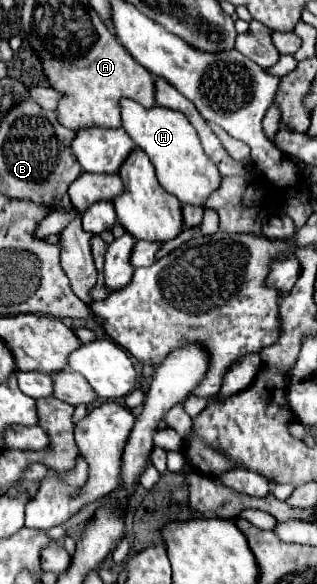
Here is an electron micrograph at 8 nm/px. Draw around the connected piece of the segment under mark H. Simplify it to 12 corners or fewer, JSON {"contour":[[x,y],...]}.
{"contour":[[120,100],[162,188],[204,206],[220,186],[186,116]]}

